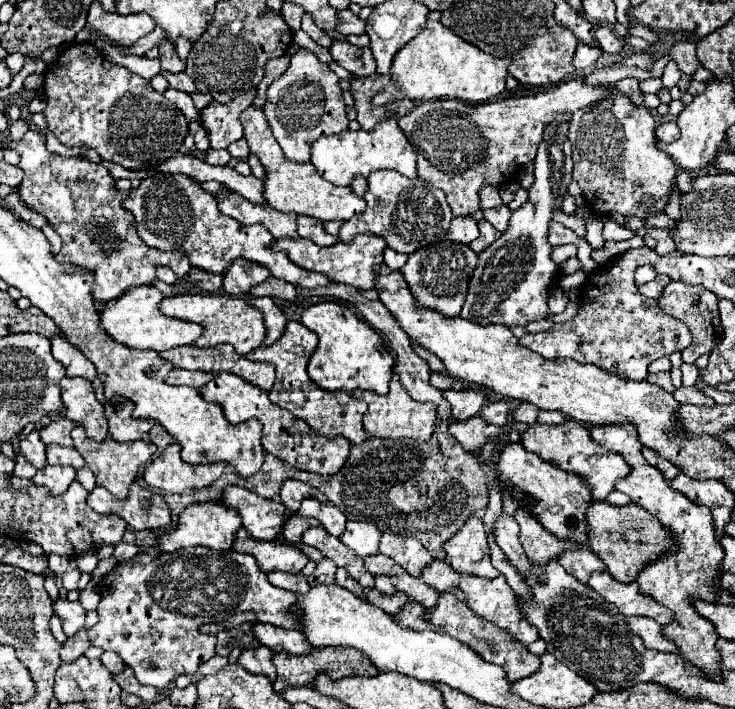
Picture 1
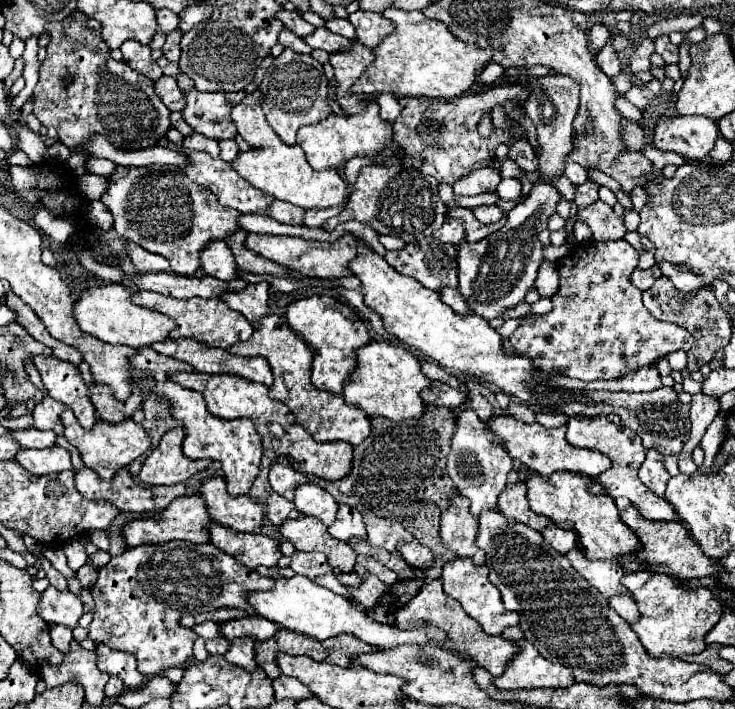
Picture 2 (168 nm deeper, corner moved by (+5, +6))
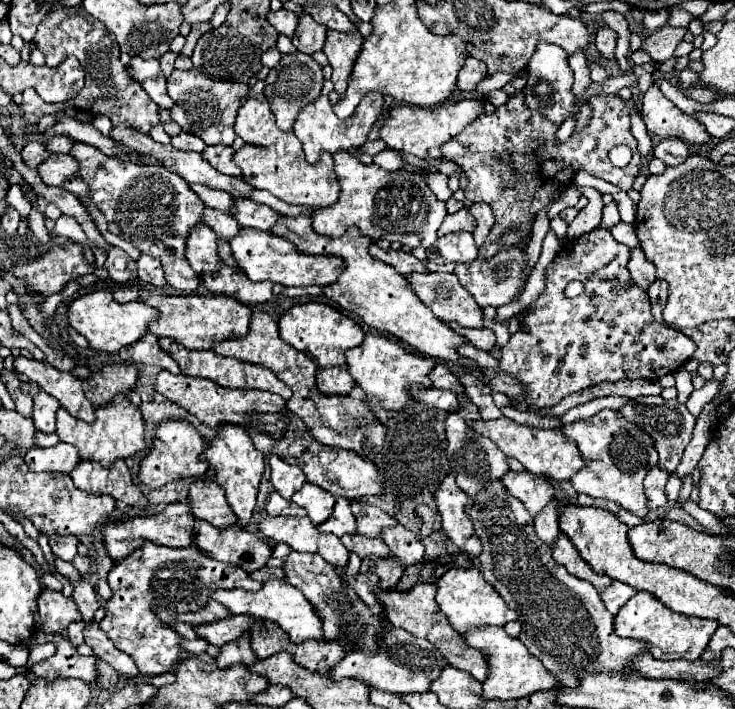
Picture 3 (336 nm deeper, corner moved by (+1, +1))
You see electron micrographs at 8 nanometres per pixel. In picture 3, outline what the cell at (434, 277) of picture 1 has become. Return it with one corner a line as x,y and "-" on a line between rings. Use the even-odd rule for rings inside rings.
371,244
371,256
379,258
381,262
393,266
399,274
413,274
413,272
427,272
427,262
425,260
417,260
413,254
405,254
405,252
397,252
393,248
389,250
381,250
377,244

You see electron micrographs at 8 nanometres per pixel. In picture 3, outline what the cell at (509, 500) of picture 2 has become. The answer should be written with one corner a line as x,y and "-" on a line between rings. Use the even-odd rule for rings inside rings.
509,470
509,474
503,476
503,486
513,498
521,500
521,504
527,508
527,512
533,518
553,498
553,488
551,488
549,480
545,480
541,476
535,476
535,474
529,474
529,472
515,474
515,472

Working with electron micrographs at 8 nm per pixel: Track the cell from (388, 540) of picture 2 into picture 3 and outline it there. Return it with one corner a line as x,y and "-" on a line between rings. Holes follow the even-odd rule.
351,500
351,510
357,518
357,532
367,538
381,538
387,526
395,526
397,520
387,512
359,500

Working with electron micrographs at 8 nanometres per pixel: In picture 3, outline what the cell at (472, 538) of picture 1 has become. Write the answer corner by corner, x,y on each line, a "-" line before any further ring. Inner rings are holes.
451,472
443,484
435,492
437,510
443,520
443,532
445,536
457,544
471,560
481,554
481,542
475,536
473,520
467,514
467,508
471,506
471,498
467,498
455,484
455,472

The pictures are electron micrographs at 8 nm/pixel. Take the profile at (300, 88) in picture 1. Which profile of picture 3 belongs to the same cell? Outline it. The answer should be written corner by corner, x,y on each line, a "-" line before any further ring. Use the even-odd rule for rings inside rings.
293,52
293,54
283,54
281,62
271,68
267,80
265,80
265,98
269,102
271,114
275,116
275,124
283,132
293,132
293,124
297,114
311,102
315,102
321,94
323,88
323,68
303,52

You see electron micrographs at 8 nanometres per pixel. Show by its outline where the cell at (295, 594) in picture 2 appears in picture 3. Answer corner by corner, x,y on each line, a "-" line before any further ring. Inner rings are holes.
277,578
269,580
263,584
263,588
259,592
245,592
241,588
217,590
217,592
213,592
213,600
227,606
227,610
231,610
231,614
249,614
249,616
257,616
257,618
279,624
291,636
291,640
297,644
307,642
307,640
325,642
323,620
319,618
315,606
303,596
303,592
299,588
287,584
285,580
277,580

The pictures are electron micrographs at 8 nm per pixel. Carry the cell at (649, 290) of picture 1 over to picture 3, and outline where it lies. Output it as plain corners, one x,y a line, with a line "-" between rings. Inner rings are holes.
633,250
631,252
629,272
631,272
633,282
641,290
647,290
655,282
655,266
651,266
651,262
647,262
647,258
645,258
645,254
641,250

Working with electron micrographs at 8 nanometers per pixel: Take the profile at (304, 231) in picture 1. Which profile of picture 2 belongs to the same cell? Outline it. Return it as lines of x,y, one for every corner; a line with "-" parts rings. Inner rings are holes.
275,199
271,203
271,209
267,209
267,215
279,223
289,223
289,225
303,225
303,209
295,207
291,203
283,203

